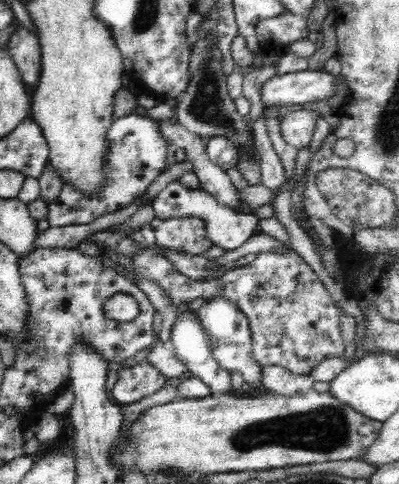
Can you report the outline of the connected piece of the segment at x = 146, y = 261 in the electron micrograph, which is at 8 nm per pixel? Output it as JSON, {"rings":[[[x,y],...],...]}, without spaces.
{"rings":[[[277,217],[260,220],[258,230],[289,248],[284,253],[273,251],[258,254],[252,262],[201,283],[187,278],[160,254],[160,250],[156,250],[153,228],[145,225],[131,234],[134,245],[138,246],[133,254],[133,266],[149,281],[157,283],[174,306],[180,306],[183,302],[190,304],[199,298],[204,299],[205,303],[213,298],[227,298],[249,319],[253,339],[249,354],[257,365],[279,365],[296,375],[308,376],[323,359],[331,356],[343,358],[345,354],[339,329],[339,311],[317,273],[292,249],[289,232]]]}

